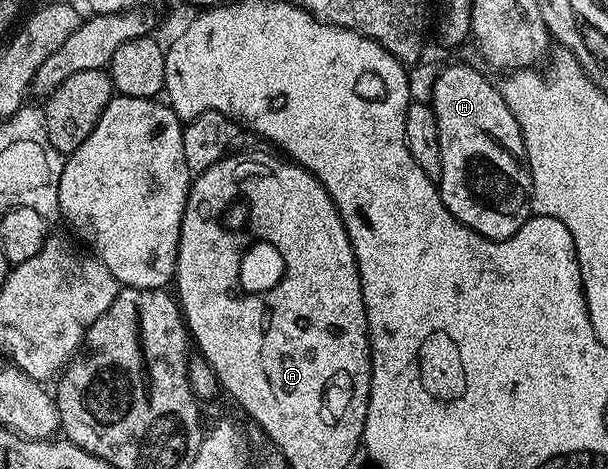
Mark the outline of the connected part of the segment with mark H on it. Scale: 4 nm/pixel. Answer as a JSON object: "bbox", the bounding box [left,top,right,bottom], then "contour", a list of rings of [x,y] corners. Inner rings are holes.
{"bbox":[430,63,532,240],"contour":[[[464,63],[441,66],[434,81],[430,106],[440,130],[442,173],[438,186],[446,209],[450,209],[452,216],[462,225],[487,239],[501,240],[518,233],[520,226],[530,218],[532,178],[528,175],[518,121],[514,121],[514,113],[510,113],[499,86],[491,83],[476,67],[467,67]]]}

